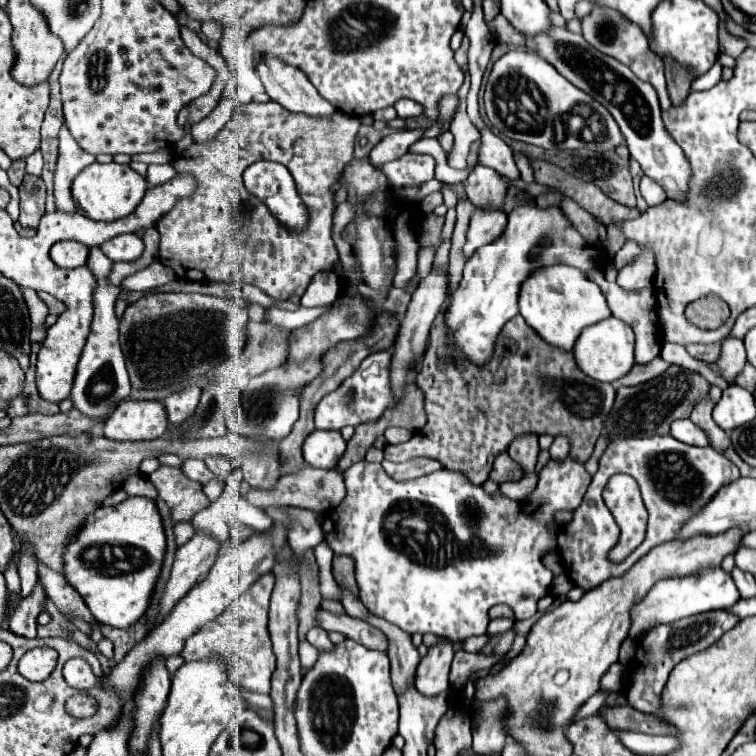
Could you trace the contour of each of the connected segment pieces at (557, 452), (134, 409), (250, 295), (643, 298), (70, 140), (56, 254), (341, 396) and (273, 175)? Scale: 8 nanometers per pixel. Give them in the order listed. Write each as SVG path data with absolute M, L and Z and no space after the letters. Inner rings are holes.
M556 437L552 447L550 447L550 457L554 461L562 461L568 457L568 439L566 437Z
M122 401L104 423L104 437L114 441L158 439L168 431L168 415L162 401Z
M244 285L242 288L243 297L245 300L258 303L262 305L262 307L274 307L276 303L280 303L280 301L276 301L276 299L272 299L272 297L268 297L266 293L262 292L260 289L253 285Z
M594 271L590 275L590 279L600 285L604 297L608 299L612 315L626 321L634 329L634 333L636 333L636 361L652 361L654 357L658 357L660 355L660 339L658 339L658 327L656 327L658 317L656 317L656 311L654 311L656 297L654 297L652 287L646 287L646 289L640 289L640 291L626 291L618 283L608 283L600 271Z
M62 123L60 127L60 147L58 147L58 161L54 171L54 199L56 209L64 213L74 213L76 205L70 195L70 185L74 177L90 163L94 163L96 157L82 151L82 147L74 141L74 137L68 131L68 125Z
M58 241L50 249L52 261L64 269L74 269L84 265L86 255L88 255L88 247L78 241Z
M380 351L368 355L358 371L342 381L342 385L328 393L316 407L316 429L336 429L340 431L346 425L360 425L360 423L374 423L382 417L382 413L392 405L392 391L388 383L390 371L390 351Z
M272 161L252 163L244 173L244 181L246 181L246 189L254 193L284 227L290 227L292 231L304 231L310 223L310 211L296 189L294 177L290 175L290 171L284 165L272 163Z

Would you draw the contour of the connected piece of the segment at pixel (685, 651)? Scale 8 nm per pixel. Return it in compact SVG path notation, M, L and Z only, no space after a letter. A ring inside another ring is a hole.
M710 611L700 613L694 617L680 619L676 623L658 625L650 629L642 641L638 641L636 657L634 657L634 669L630 675L630 687L626 689L626 701L630 707L642 711L642 713L656 713L660 707L660 693L666 685L666 679L674 665L678 665L682 659L708 649L712 643L716 643L726 631L730 631L740 619L726 613L726 611ZM642 649L642 651L640 651Z

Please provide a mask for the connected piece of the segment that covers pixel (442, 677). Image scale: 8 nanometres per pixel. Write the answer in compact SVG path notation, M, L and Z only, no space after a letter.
M442 641L436 647L430 647L428 655L422 657L416 671L416 689L422 695L434 697L442 691L448 691L448 671L454 657L454 647L450 641Z

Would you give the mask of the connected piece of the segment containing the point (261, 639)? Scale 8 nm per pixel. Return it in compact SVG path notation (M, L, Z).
M274 573L262 575L246 593L242 593L226 611L206 623L200 631L196 631L188 641L186 647L182 649L184 661L198 661L202 657L222 657L228 661L230 669L230 681L236 685L254 691L254 693L264 693L270 695L270 677L274 673L274 653L272 653L272 643L268 635L268 603L270 603L270 593L276 583Z

